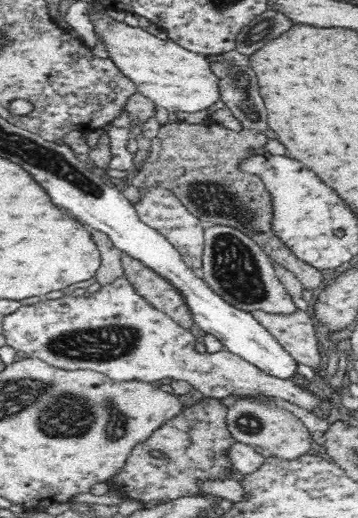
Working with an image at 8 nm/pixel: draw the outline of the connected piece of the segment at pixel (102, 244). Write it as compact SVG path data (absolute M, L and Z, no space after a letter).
M98 231L92 232L92 242L96 245L101 256L100 268L94 278L96 283L103 287L116 282L118 278L125 277L121 265L123 252L112 244L106 234Z

